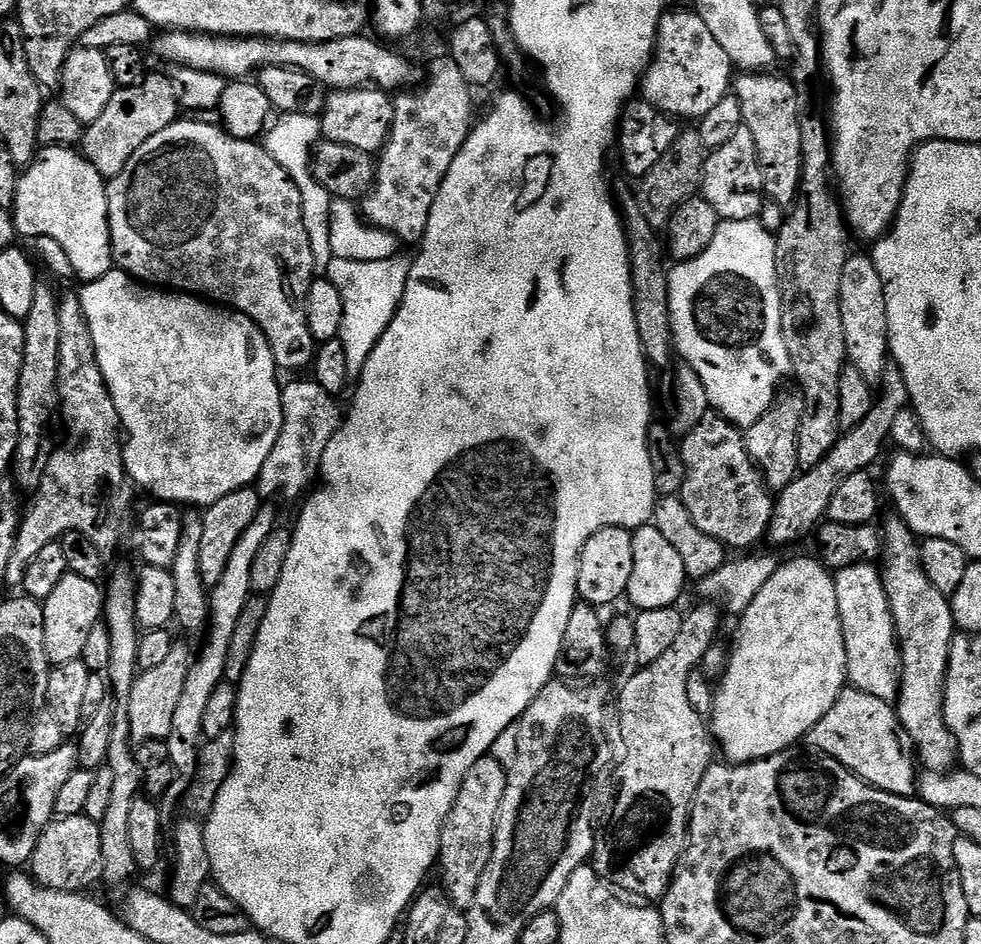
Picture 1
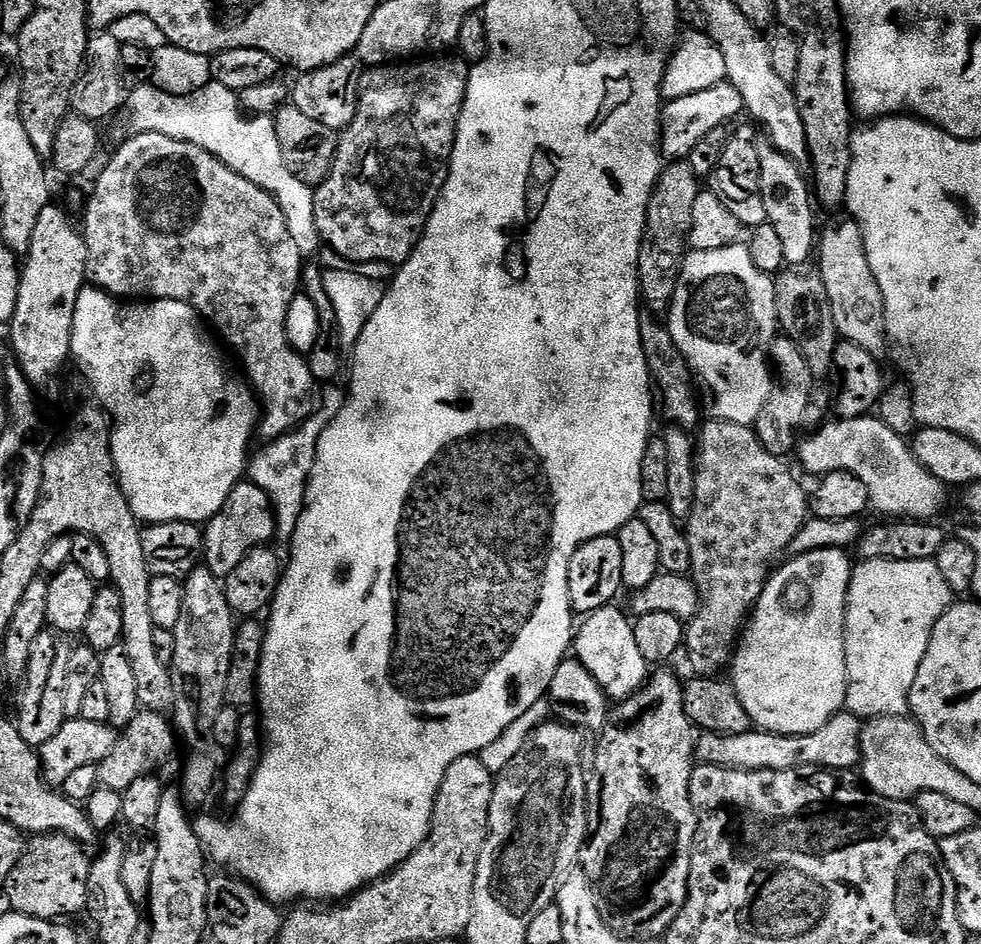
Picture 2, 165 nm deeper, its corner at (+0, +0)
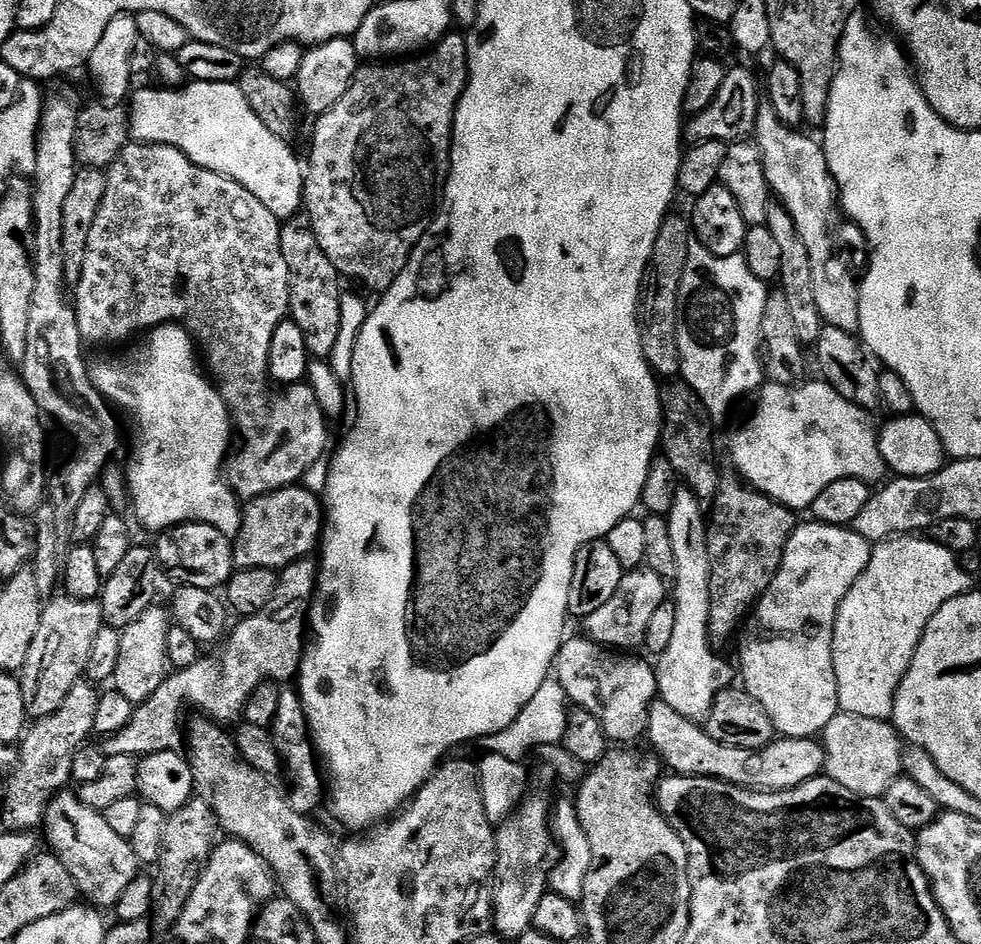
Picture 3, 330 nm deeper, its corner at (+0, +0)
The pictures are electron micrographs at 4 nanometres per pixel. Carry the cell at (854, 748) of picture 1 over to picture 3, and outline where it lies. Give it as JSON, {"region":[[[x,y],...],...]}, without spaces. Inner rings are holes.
{"region":[[[656,699],[652,709],[648,712],[647,739],[652,739],[652,744],[660,748],[659,759],[668,764],[673,773],[682,776],[709,776],[715,780],[724,780],[728,784],[737,784],[740,788],[754,788],[761,792],[781,792],[798,787],[802,782],[812,780],[821,775],[824,769],[824,746],[816,738],[790,738],[785,736],[777,738],[762,750],[742,750],[742,746],[726,746],[722,742],[714,742],[710,734],[697,721],[688,720],[678,710],[666,706],[666,702]]]}

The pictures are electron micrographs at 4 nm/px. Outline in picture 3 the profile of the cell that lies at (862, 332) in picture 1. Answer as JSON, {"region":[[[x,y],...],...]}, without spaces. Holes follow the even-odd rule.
{"region":[[[764,102],[758,110],[754,143],[760,147],[762,166],[766,166],[766,182],[772,187],[773,197],[794,218],[794,224],[802,234],[802,242],[806,242],[806,250],[810,253],[810,266],[814,273],[815,301],[818,302],[823,323],[829,328],[859,333],[860,286],[857,277],[852,277],[847,262],[836,253],[836,248],[832,245],[832,215],[836,208],[838,212],[838,189],[830,174],[821,141],[811,140],[800,128],[786,126],[786,122],[782,122],[782,118],[778,118],[778,114],[774,112],[774,106]]]}

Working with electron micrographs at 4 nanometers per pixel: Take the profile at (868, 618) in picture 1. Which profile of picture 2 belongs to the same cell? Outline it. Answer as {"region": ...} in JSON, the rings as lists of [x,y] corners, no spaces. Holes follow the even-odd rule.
{"region":[[[935,559],[924,561],[866,560],[857,563],[852,569],[852,581],[848,587],[848,605],[846,606],[846,622],[844,623],[844,641],[846,642],[846,674],[848,675],[847,711],[861,718],[877,716],[908,716],[910,709],[910,692],[914,680],[918,678],[918,668],[922,666],[922,658],[926,658],[926,646],[930,646],[930,634],[934,634],[934,626],[938,626],[938,618],[946,614],[946,610],[954,603],[954,593],[946,586],[946,578],[942,578],[942,570],[938,570]]]}

